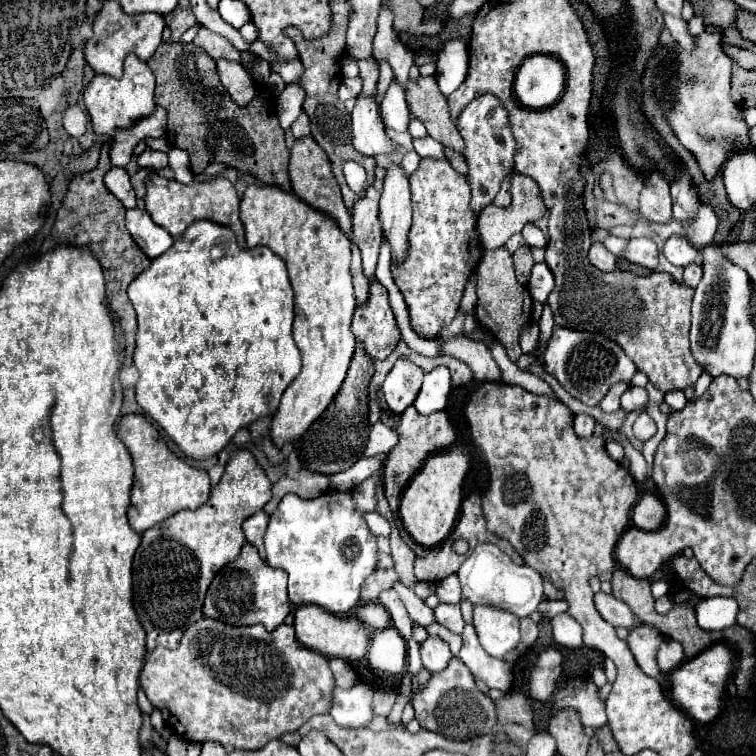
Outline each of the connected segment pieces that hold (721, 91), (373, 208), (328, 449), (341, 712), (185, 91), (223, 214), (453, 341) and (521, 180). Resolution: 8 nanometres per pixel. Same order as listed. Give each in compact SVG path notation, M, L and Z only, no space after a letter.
M704 30L698 36L696 54L678 48L678 94L676 104L668 114L668 122L674 128L678 140L700 162L706 178L710 180L726 160L728 150L736 146L750 146L748 126L742 110L730 98L730 68L732 58L722 50L722 38L716 30Z
M376 168L376 182L374 186L368 186L362 198L354 204L352 210L352 242L362 252L362 268L368 282L374 280L376 262L380 254L380 222L378 222L378 200L382 196L382 184L384 184L386 170Z
M360 344L352 356L350 370L346 374L344 384L340 386L334 402L324 410L324 414L306 430L306 434L296 442L296 452L300 456L302 468L310 472L320 472L332 476L350 468L356 460L364 456L364 448L368 442L370 422L368 422L368 382L372 378L372 360L366 352L360 352Z
M356 684L350 690L336 688L330 708L330 716L336 720L336 724L344 728L366 728L372 722L372 692L364 686L366 684Z
M162 42L148 60L150 70L156 76L156 104L162 106L168 112L168 126L166 126L166 140L182 148L190 154L190 168L192 172L204 172L210 162L224 162L240 172L252 174L264 184L280 186L284 190L290 190L290 178L288 178L288 148L284 144L284 130L278 124L276 114L276 98L268 96L262 98L262 92L258 90L250 104L240 108L232 96L218 84L216 76L216 64L214 60L202 52L202 48L194 44L182 44L182 42Z
M150 172L146 180L146 210L152 216L152 220L166 228L172 238L178 238L194 220L214 220L218 224L230 226L236 234L236 240L240 248L246 248L244 242L244 226L238 218L238 204L240 198L226 178L216 178L210 182L192 182L192 184L180 184L176 180L168 180L158 176L156 172Z
M456 334L448 340L436 336L436 342L440 342L442 354L450 354L470 366L474 372L474 380L502 380L502 372L498 364L494 362L490 350L482 342L470 340L466 334Z
M508 172L508 178L510 178L510 192L512 192L511 205L507 208L502 208L490 204L478 215L478 236L480 236L480 244L482 244L484 250L494 250L494 248L504 246L510 236L518 234L524 228L526 222L536 222L546 214L546 206L542 202L540 188L532 178L528 178L528 176L520 174L520 172Z

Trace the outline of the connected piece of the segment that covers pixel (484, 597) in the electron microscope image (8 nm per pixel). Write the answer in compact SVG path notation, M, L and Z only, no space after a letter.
M478 544L466 554L458 570L462 596L474 606L496 606L518 618L530 616L544 600L542 576L528 564L514 564L496 544Z

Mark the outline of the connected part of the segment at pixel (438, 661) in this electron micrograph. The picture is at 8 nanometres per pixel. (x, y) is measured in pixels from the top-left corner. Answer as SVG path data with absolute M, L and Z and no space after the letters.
M428 636L426 642L422 642L422 664L432 674L444 670L448 666L450 658L452 658L452 654L450 654L448 646L440 638Z

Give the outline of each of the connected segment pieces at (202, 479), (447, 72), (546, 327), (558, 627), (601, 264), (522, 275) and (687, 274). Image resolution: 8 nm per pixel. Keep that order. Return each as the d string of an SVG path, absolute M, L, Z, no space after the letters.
M126 414L118 422L118 438L128 448L134 462L134 484L128 506L128 522L130 526L142 534L146 528L166 520L178 510L184 508L200 508L210 496L210 478L206 470L192 468L184 460L180 460L162 440L160 432L146 422L142 414Z
M460 40L448 42L438 52L436 62L436 80L444 96L452 94L466 78L468 72L468 48Z
M544 304L544 310L542 310L542 318L540 318L540 344L542 340L548 342L550 334L552 334L552 328L554 328L554 318L552 318L552 310L548 304Z
M566 612L558 614L550 620L550 624L552 624L552 636L556 644L566 648L582 646L582 626L572 616L568 616Z
M592 242L588 258L590 258L590 262L592 262L596 268L600 268L600 270L604 270L604 272L612 272L612 270L616 268L616 258L604 248L602 242Z
M520 246L520 248L512 254L512 258L514 258L517 280L526 285L532 272L532 266L534 266L534 258L532 258L530 248L528 248L528 246Z
M688 264L684 268L684 284L688 284L690 288L696 288L700 278L702 278L702 268L698 264Z

